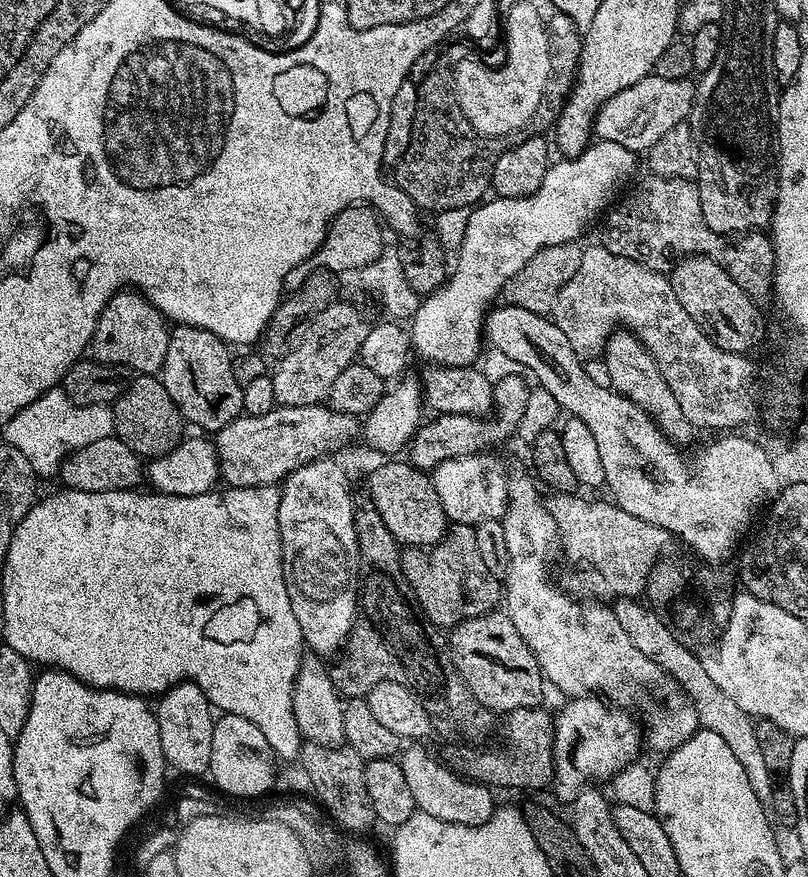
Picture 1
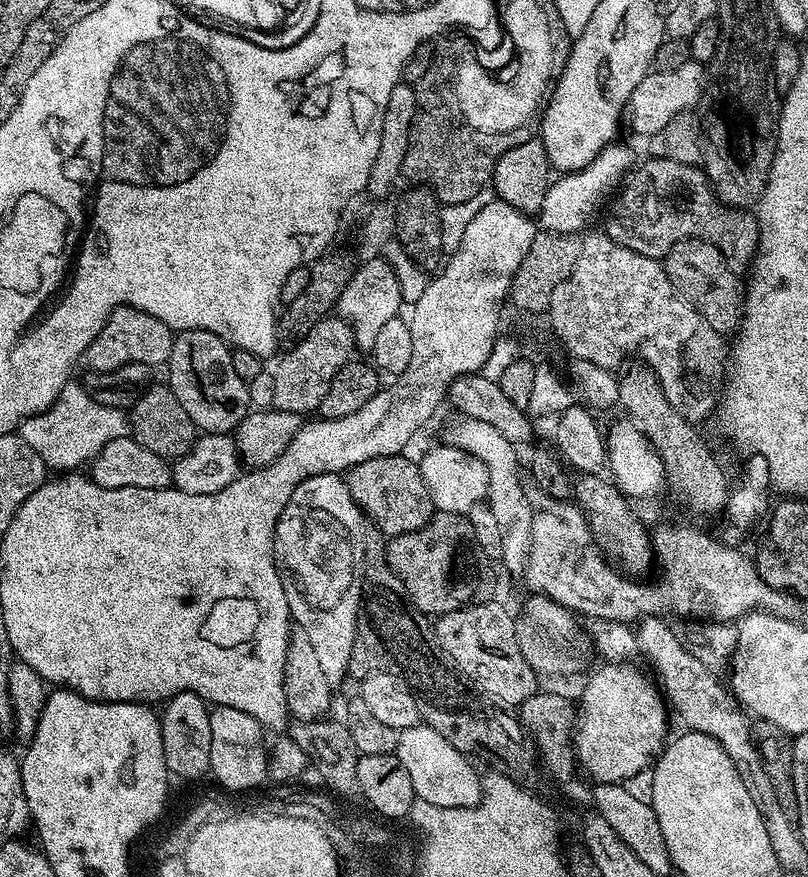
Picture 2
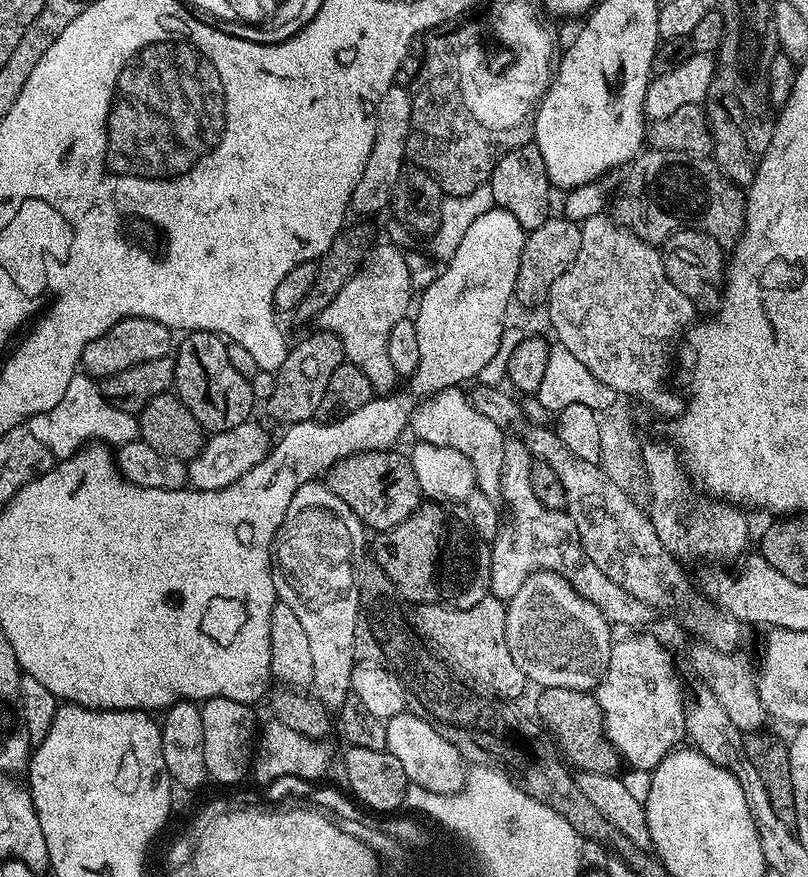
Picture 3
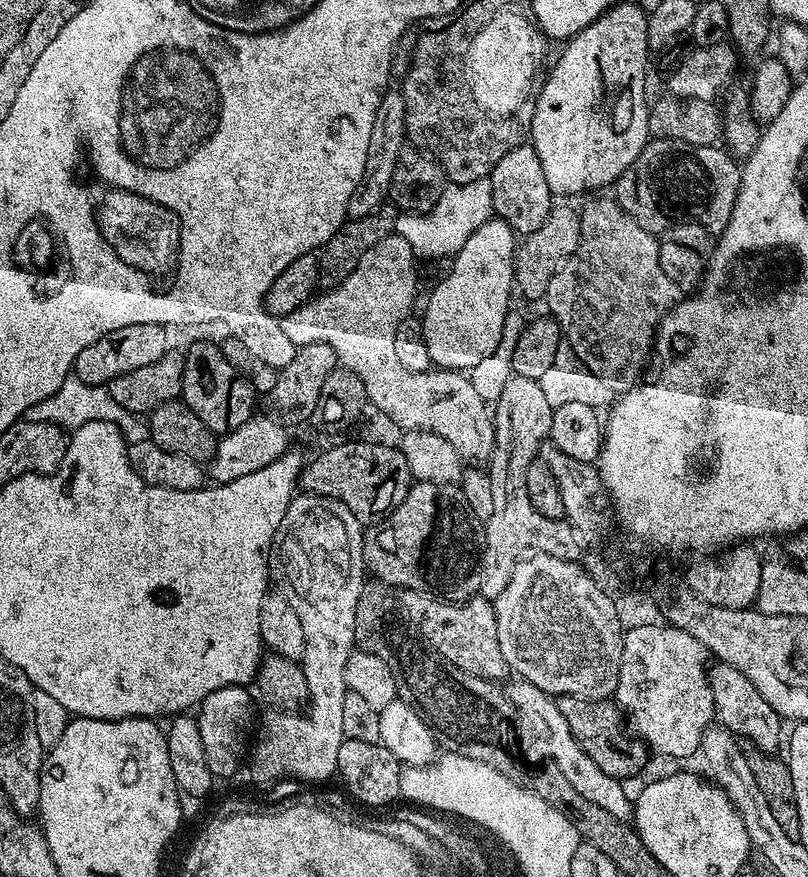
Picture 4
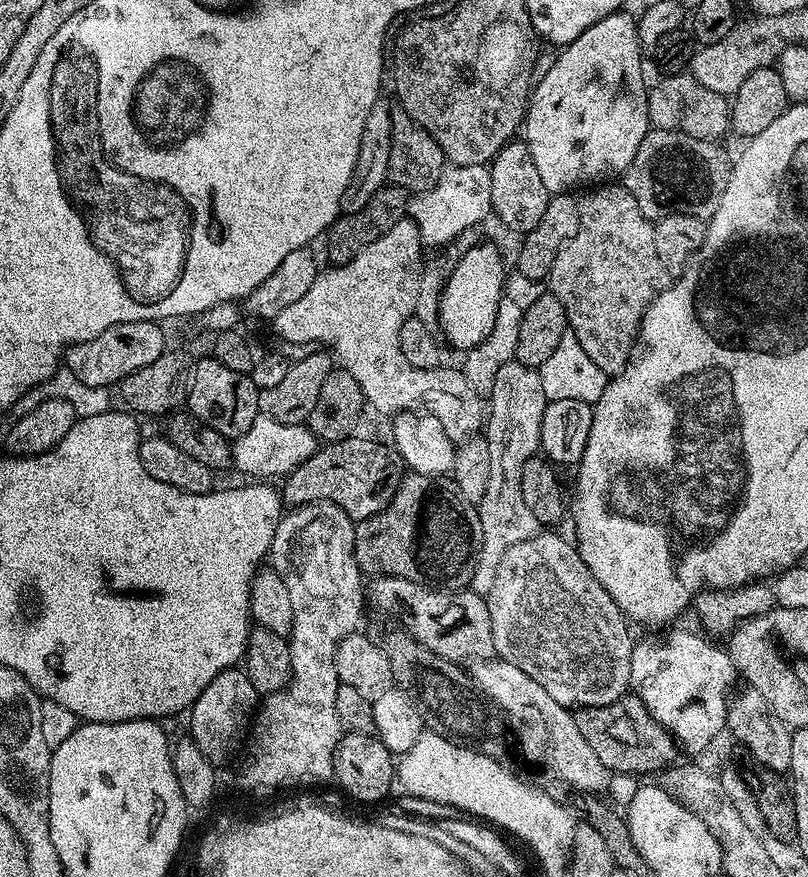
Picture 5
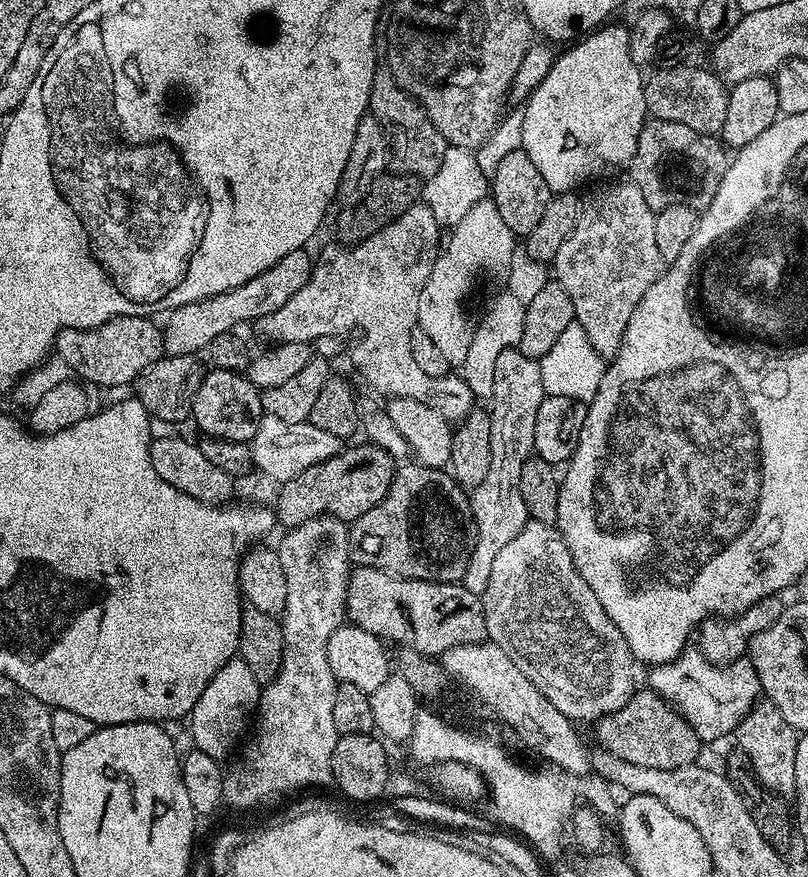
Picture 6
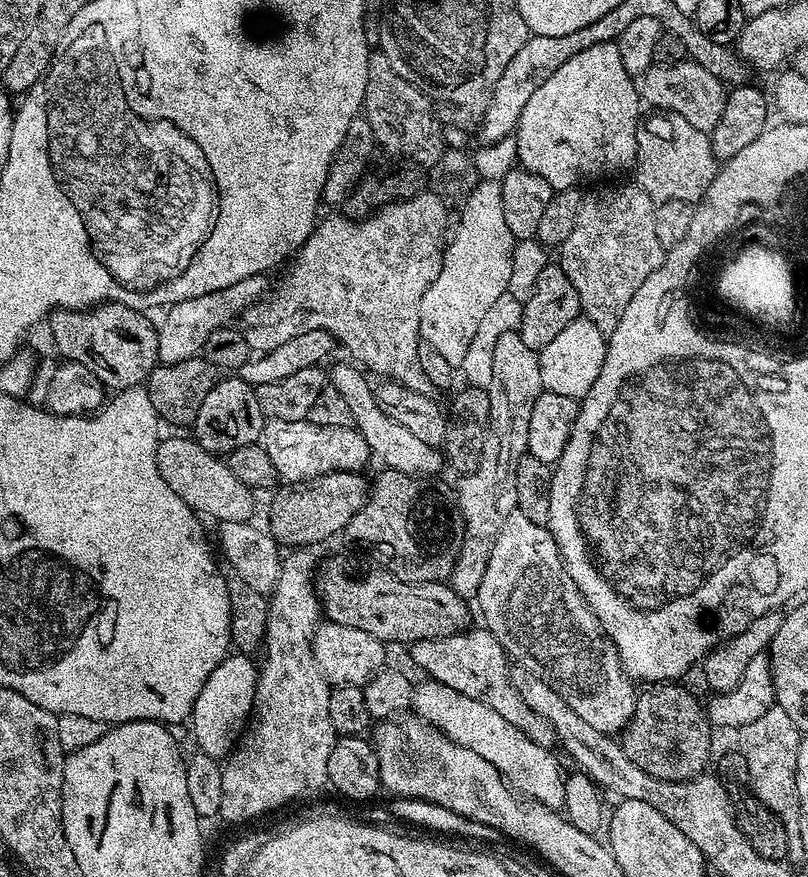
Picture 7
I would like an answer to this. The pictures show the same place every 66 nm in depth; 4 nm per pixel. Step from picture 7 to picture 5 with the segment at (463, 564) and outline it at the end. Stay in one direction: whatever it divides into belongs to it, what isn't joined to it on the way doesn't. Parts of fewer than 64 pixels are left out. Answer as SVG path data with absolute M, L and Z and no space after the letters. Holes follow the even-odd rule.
M514 358L498 370L494 386L488 397L484 422L484 435L490 447L490 479L483 495L480 509L482 546L475 564L475 574L470 588L479 596L487 597L494 586L494 577L502 562L502 554L509 544L528 540L529 508L523 501L522 468L530 457L541 449L541 426L547 398L537 369L518 363Z

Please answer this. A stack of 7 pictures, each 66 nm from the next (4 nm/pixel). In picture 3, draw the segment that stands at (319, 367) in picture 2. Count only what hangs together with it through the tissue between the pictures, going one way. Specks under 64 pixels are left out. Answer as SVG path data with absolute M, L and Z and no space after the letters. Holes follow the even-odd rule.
M316 330L313 336L291 345L286 362L275 373L273 390L266 401L266 408L280 426L306 422L315 417L318 405L326 394L326 386L330 386L330 378L340 364L345 363L344 347L340 339L332 332Z

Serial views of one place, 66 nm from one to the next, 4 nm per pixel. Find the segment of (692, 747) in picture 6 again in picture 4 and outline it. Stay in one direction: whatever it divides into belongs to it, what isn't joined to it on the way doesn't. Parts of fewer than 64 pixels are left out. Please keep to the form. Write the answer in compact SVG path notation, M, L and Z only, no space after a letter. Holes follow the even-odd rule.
M562 696L556 700L556 705L558 710L562 710L562 718L566 718L566 726L570 726L570 734L574 734L578 746L582 746L582 750L586 750L586 754L598 762L598 767L607 776L628 782L633 776L641 775L646 745L643 740L626 731L625 717L611 699L587 700L577 696Z

